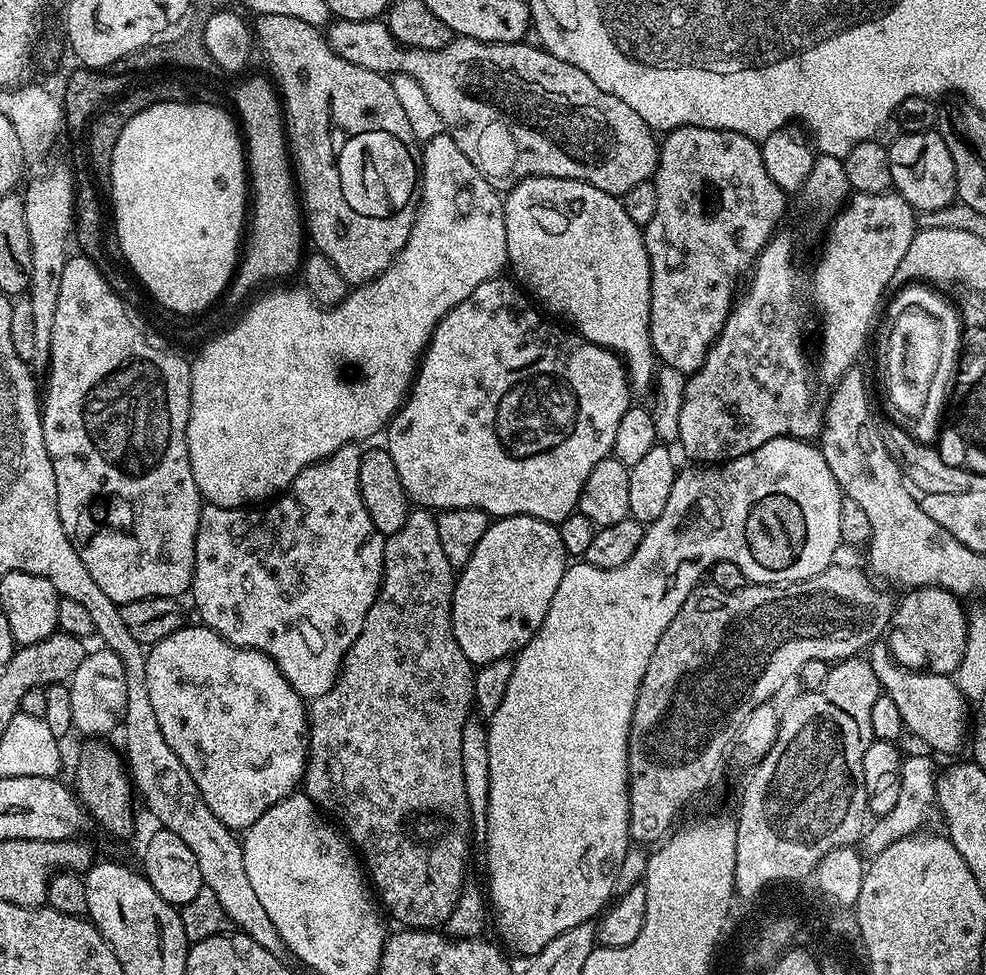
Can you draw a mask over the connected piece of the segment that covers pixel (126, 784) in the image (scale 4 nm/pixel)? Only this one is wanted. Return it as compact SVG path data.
M88 742L80 761L76 764L76 784L74 792L85 812L93 821L96 820L112 836L128 836L132 832L132 823L136 816L132 813L134 785L127 763L119 751L116 752L108 742Z

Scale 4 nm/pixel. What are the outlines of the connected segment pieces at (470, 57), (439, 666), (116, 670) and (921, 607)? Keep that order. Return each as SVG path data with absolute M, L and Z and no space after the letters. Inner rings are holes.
M336 18L327 25L326 35L338 58L346 58L354 66L366 66L366 70L409 76L418 82L422 94L426 94L426 102L438 114L443 131L497 190L512 188L517 180L528 176L553 176L581 180L598 186L598 190L606 190L606 194L623 198L634 186L656 175L656 163L660 161L657 133L626 102L614 98L614 94L606 94L606 90L591 80L590 74L582 74L578 66L554 58L554 54L535 43L491 44L485 40L453 38L438 50L408 48L392 37L387 23L380 18Z
M413 507L402 530L384 541L384 580L380 583L380 594L374 606L370 606L370 614L366 614L362 634L358 634L358 638L352 643L352 649L344 655L342 674L336 679L334 687L311 701L308 708L308 764L304 768L302 791L316 803L317 808L327 813L343 829L347 839L355 845L362 857L363 867L370 877L371 887L379 903L386 912L388 907L387 915L392 915L400 923L397 925L408 930L436 930L444 926L466 881L464 859L468 856L472 815L466 802L466 785L462 782L462 726L466 726L474 708L474 666L466 658L466 654L462 654L452 633L452 588L455 584L454 567L446 558L446 550L442 550L442 538L438 538L436 516L427 508Z
M103 646L97 652L89 651L84 657L82 666L74 670L68 684L72 727L84 738L104 738L107 732L121 727L126 710L126 670L122 670L122 658Z
M916 586L911 590L905 591L901 600L895 605L892 613L891 627L901 628L910 639L916 643L916 648L920 652L924 652L924 656L928 659L926 664L927 671L938 674L939 676L952 676L956 667L962 662L962 654L966 650L966 642L968 641L968 617L969 613L964 612L961 597L955 592L947 592L944 588L935 586Z

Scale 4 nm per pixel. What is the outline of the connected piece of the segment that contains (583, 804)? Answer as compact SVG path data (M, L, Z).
M783 436L758 446L758 450L754 450L750 454L742 454L738 458L725 460L715 466L688 467L692 468L686 469L685 472L684 469L677 471L674 478L674 487L671 488L670 498L666 502L666 510L662 510L662 514L653 524L645 527L642 542L638 542L638 550L634 550L634 554L630 554L630 562L622 562L622 566L617 568L595 568L583 562L572 562L565 567L562 574L562 582L558 582L558 590L554 590L554 602L550 602L550 610L542 622L542 626L538 626L536 636L530 638L527 646L515 653L516 665L514 666L514 674L510 674L510 686L506 686L506 694L502 698L502 706L498 706L498 710L494 710L494 714L487 721L488 745L490 746L490 802L488 803L488 834L486 837L486 843L488 843L488 888L486 886L486 896L490 901L491 915L493 917L496 915L496 928L500 931L501 938L516 952L528 952L527 954L540 952L551 940L558 938L566 930L570 930L579 924L589 923L593 918L599 917L605 911L609 901L613 899L612 887L614 886L616 869L620 867L622 858L626 858L630 847L630 837L628 835L628 823L630 822L630 806L628 805L628 735L632 729L632 715L634 714L634 702L638 698L638 686L642 682L642 674L646 674L646 666L650 666L650 654L654 654L654 646L658 646L658 638L662 638L662 633L665 632L666 626L670 626L670 622L674 622L674 614L678 614L678 610L682 610L682 602L686 602L689 594L701 583L702 577L700 575L703 574L704 576L716 563L725 560L738 566L748 582L754 584L793 584L799 580L814 578L814 574L822 574L822 570L832 567L837 559L836 547L841 547L842 544L840 531L838 530L838 510L840 509L842 493L838 482L834 478L834 474L830 470L830 466L826 466L826 458L820 453L820 449L815 443L806 440L796 441L789 436Z

